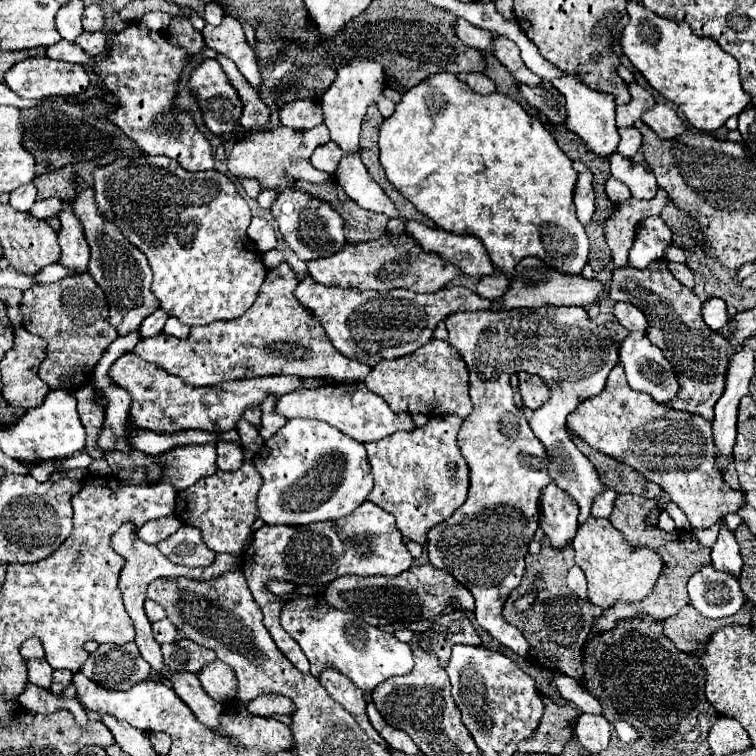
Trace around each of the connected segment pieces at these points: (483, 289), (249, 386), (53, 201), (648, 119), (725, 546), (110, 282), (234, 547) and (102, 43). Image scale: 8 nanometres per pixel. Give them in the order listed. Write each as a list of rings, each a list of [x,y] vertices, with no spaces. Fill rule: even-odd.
[[[497,272],[497,274],[491,274],[491,276],[483,276],[479,280],[475,292],[479,296],[487,298],[487,300],[495,300],[495,298],[499,298],[507,290],[507,284],[509,284],[507,276],[503,272]]]
[[[133,352],[121,356],[111,368],[109,374],[113,382],[127,388],[133,402],[131,402],[131,424],[137,428],[147,428],[159,434],[201,428],[209,432],[227,432],[233,430],[243,416],[243,412],[251,406],[259,406],[267,396],[283,396],[303,388],[303,380],[297,376],[259,376],[251,380],[235,380],[223,382],[207,388],[195,388],[185,384],[181,378],[171,376],[135,356]]]
[[[47,198],[47,200],[35,202],[29,212],[31,212],[33,216],[37,216],[37,218],[47,220],[47,218],[51,218],[51,216],[57,216],[61,210],[63,210],[63,202],[61,202],[59,198]]]
[[[655,104],[649,112],[645,112],[641,116],[641,120],[653,128],[653,132],[661,138],[661,140],[669,140],[669,138],[677,138],[683,132],[687,132],[685,122],[677,116],[677,112],[673,108],[669,108],[667,104]]]
[[[721,520],[721,532],[719,538],[711,550],[711,564],[719,572],[727,572],[731,576],[741,576],[743,572],[743,560],[739,554],[739,544],[733,536],[733,532],[727,530],[725,522]]]
[[[75,176],[79,180],[79,196],[71,202],[75,216],[83,224],[85,240],[91,248],[91,260],[89,260],[89,274],[99,284],[99,288],[105,292],[105,298],[109,302],[109,322],[117,328],[117,332],[129,334],[135,332],[145,316],[153,314],[159,308],[159,300],[151,294],[151,268],[147,264],[147,258],[141,250],[133,248],[133,244],[123,236],[121,228],[111,224],[103,214],[99,212],[95,204],[95,190],[89,186],[81,176]]]
[[[245,462],[235,472],[215,472],[187,488],[185,492],[177,494],[175,514],[181,518],[183,524],[195,526],[203,534],[203,542],[215,552],[235,552],[243,554],[251,544],[253,536],[253,522],[259,518],[255,500],[257,492],[263,484],[263,478],[255,470],[253,462]]]
[[[83,32],[83,36],[79,36],[75,40],[75,44],[79,44],[89,56],[99,56],[107,50],[107,34],[105,32]]]

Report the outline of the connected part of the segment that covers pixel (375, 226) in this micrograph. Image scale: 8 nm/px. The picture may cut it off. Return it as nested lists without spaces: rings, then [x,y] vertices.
[[[301,180],[295,186],[297,186],[297,190],[303,190],[307,194],[327,202],[333,210],[337,210],[341,214],[341,218],[345,220],[345,238],[349,244],[373,240],[385,232],[389,216],[383,216],[383,214],[377,214],[371,210],[363,210],[343,192],[343,188],[339,188],[339,184],[331,182],[331,184],[319,186],[319,184]]]

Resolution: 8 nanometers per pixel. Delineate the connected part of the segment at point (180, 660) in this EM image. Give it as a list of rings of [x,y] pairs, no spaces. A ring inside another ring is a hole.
[[[177,640],[173,644],[163,644],[163,658],[165,664],[171,668],[171,672],[179,672],[179,670],[187,670],[187,672],[201,672],[203,666],[211,664],[217,656],[209,650],[203,648],[199,644],[195,644],[193,640]]]

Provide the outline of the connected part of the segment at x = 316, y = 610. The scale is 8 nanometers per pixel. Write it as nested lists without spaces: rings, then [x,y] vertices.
[[[301,596],[289,600],[281,612],[281,626],[305,652],[313,676],[319,676],[323,668],[335,668],[353,680],[363,692],[373,692],[383,680],[403,676],[413,668],[413,650],[409,644],[399,642],[389,632],[365,624],[353,614],[331,608],[323,596]]]

